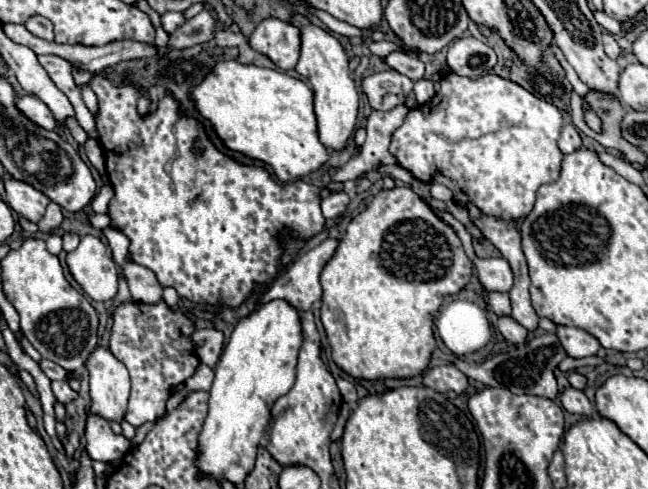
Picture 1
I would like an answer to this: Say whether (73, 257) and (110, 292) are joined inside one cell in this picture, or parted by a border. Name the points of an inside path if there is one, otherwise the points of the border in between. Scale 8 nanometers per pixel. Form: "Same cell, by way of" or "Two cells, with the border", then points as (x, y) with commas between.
Same cell, by way of (77, 260)

